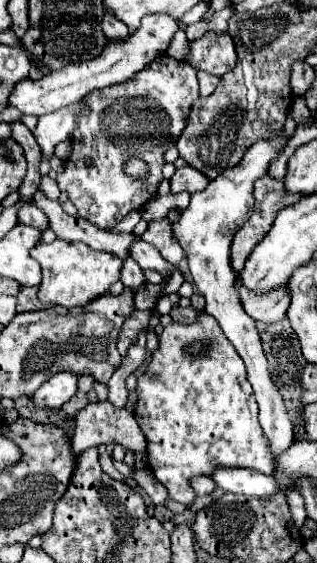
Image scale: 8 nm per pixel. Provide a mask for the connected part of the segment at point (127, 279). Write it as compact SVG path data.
M126 259L122 265L122 283L124 287L136 291L146 283L146 277L142 273L142 269L138 267L138 263L134 263L134 259Z

